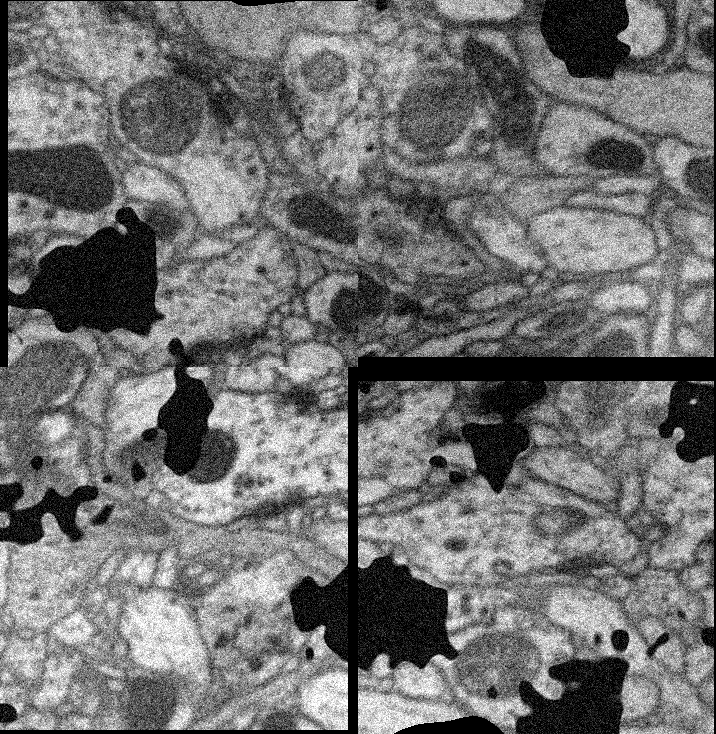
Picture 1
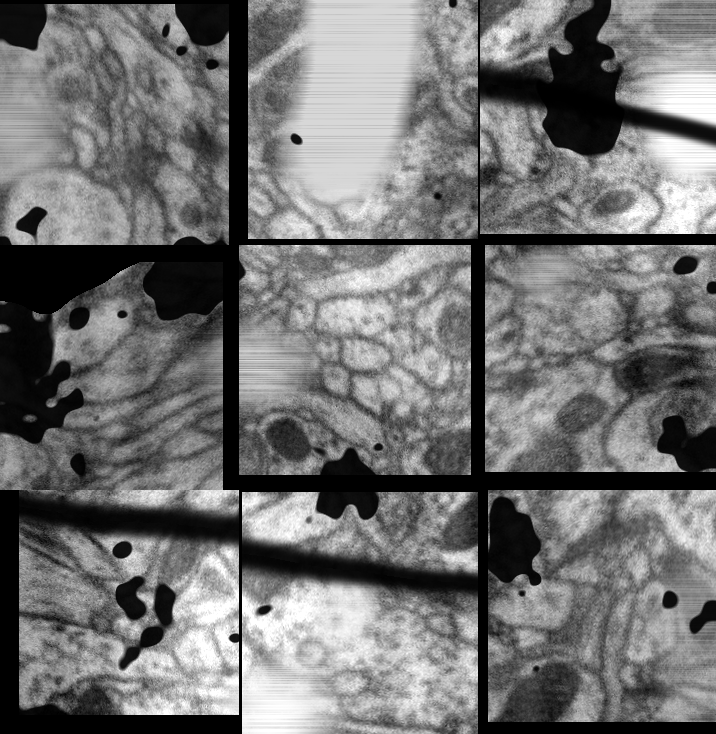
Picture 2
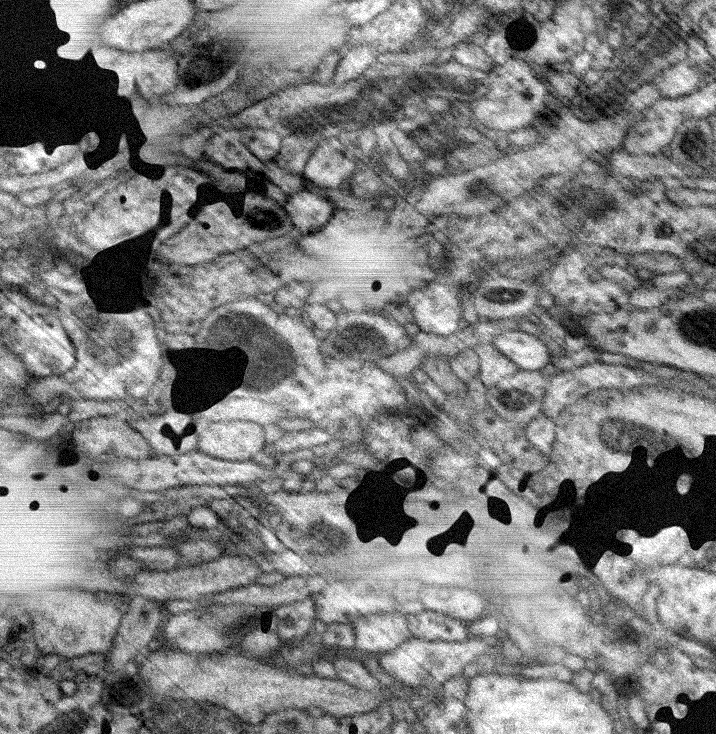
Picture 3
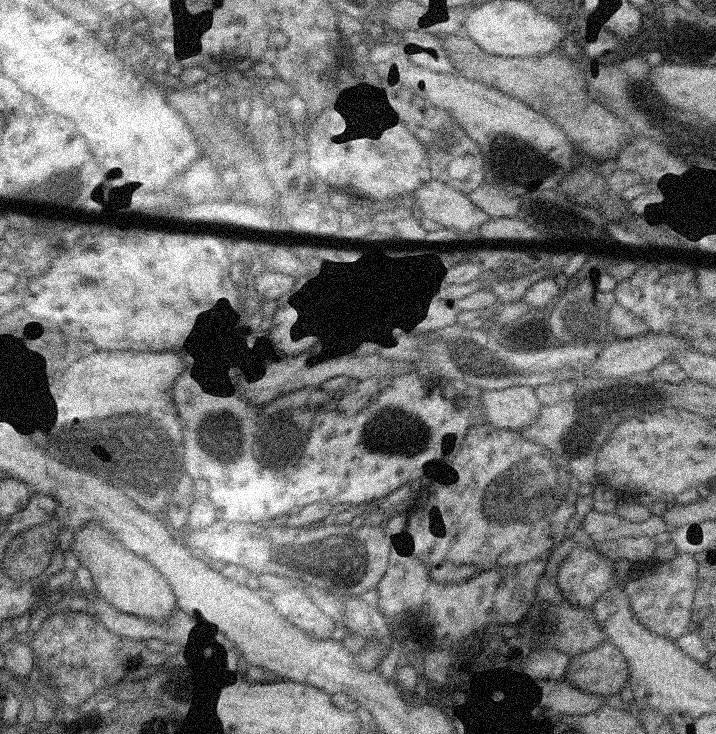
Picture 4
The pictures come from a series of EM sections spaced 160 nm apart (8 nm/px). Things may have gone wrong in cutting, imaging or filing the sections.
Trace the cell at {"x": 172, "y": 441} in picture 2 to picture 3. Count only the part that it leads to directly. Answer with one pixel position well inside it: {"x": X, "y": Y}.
{"x": 226, "y": 149}

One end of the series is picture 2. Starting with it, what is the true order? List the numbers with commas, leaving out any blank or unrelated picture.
2, 3, 4, 1

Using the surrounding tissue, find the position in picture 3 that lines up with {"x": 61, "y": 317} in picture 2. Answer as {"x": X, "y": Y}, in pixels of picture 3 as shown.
{"x": 104, "y": 13}

